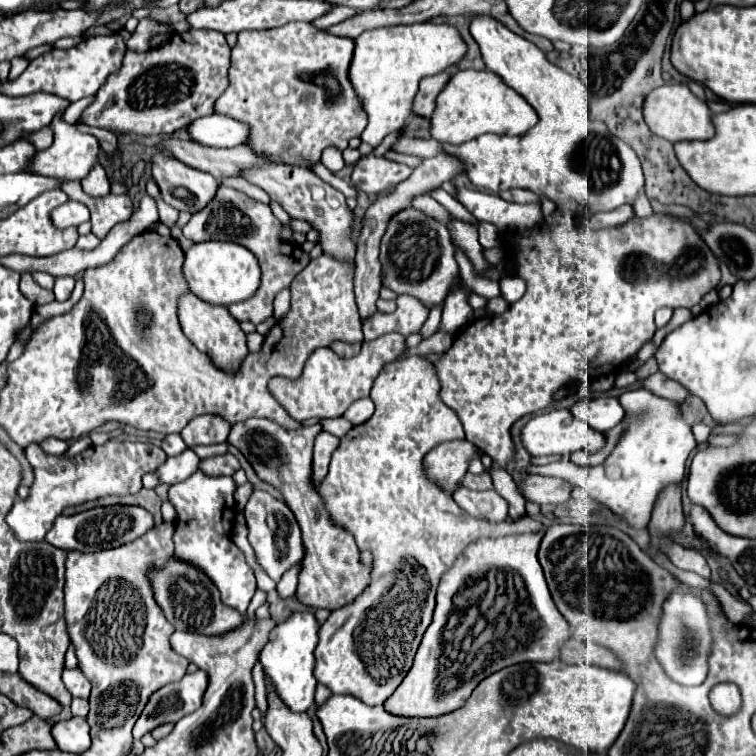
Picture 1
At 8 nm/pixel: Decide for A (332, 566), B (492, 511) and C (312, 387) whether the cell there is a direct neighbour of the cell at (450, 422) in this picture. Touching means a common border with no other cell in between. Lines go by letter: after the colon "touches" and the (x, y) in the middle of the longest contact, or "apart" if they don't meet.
A: touches (335, 520)
B: touches (470, 514)
C: touches (378, 374)

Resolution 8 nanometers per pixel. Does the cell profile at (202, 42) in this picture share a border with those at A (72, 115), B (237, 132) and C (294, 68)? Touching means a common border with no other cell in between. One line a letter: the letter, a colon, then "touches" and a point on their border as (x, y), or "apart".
A: touches (85, 108)
B: touches (199, 117)
C: touches (228, 81)

